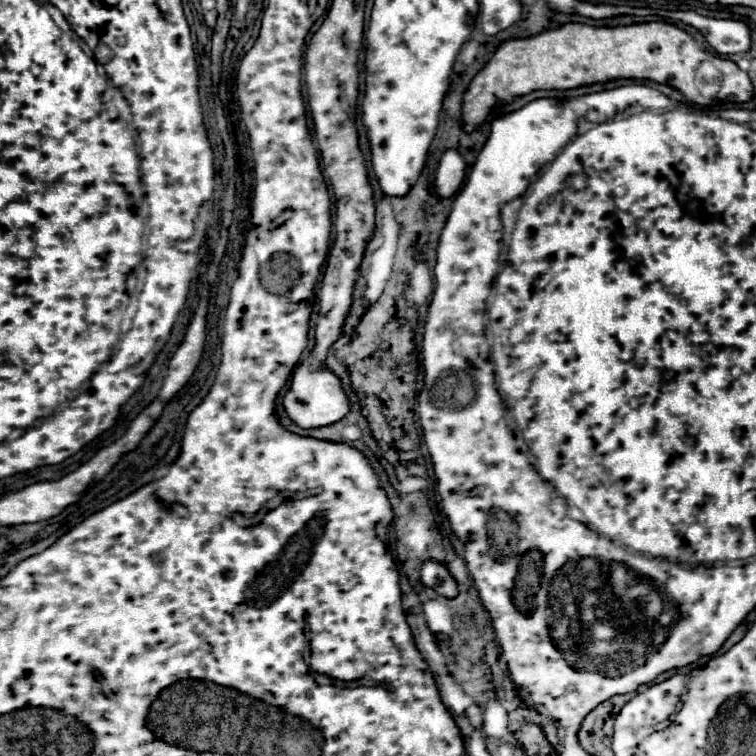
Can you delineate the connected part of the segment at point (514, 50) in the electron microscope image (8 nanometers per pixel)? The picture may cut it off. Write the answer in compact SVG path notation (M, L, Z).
M665 22L617 26L617 28L595 28L587 24L565 24L555 30L541 32L539 36L525 40L503 42L487 66L473 78L463 98L463 122L465 130L477 128L497 104L509 104L515 98L533 90L569 90L579 86L601 84L617 78L651 80L669 84L679 90L687 100L707 106L707 98L695 88L695 72L703 60L711 60L723 74L723 98L749 102L755 98L753 84L747 72L731 60L711 56L703 52L697 42L681 28Z

